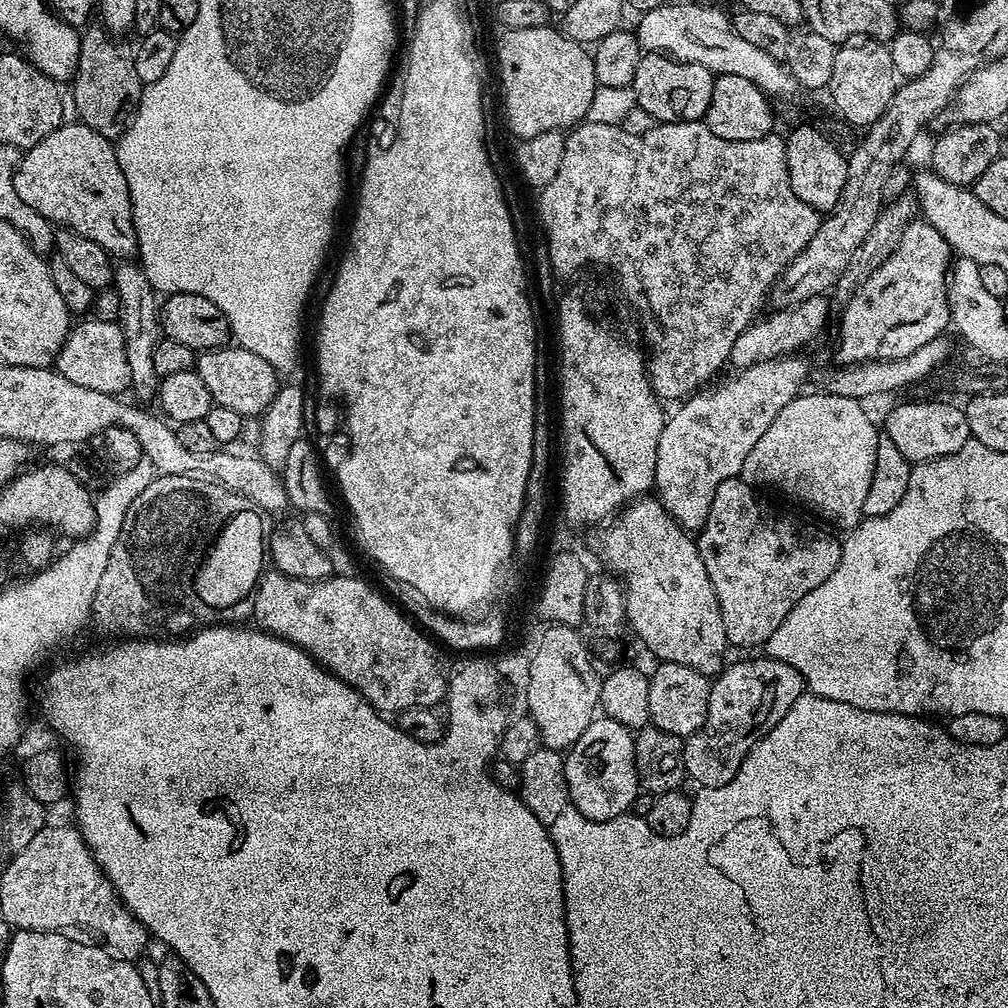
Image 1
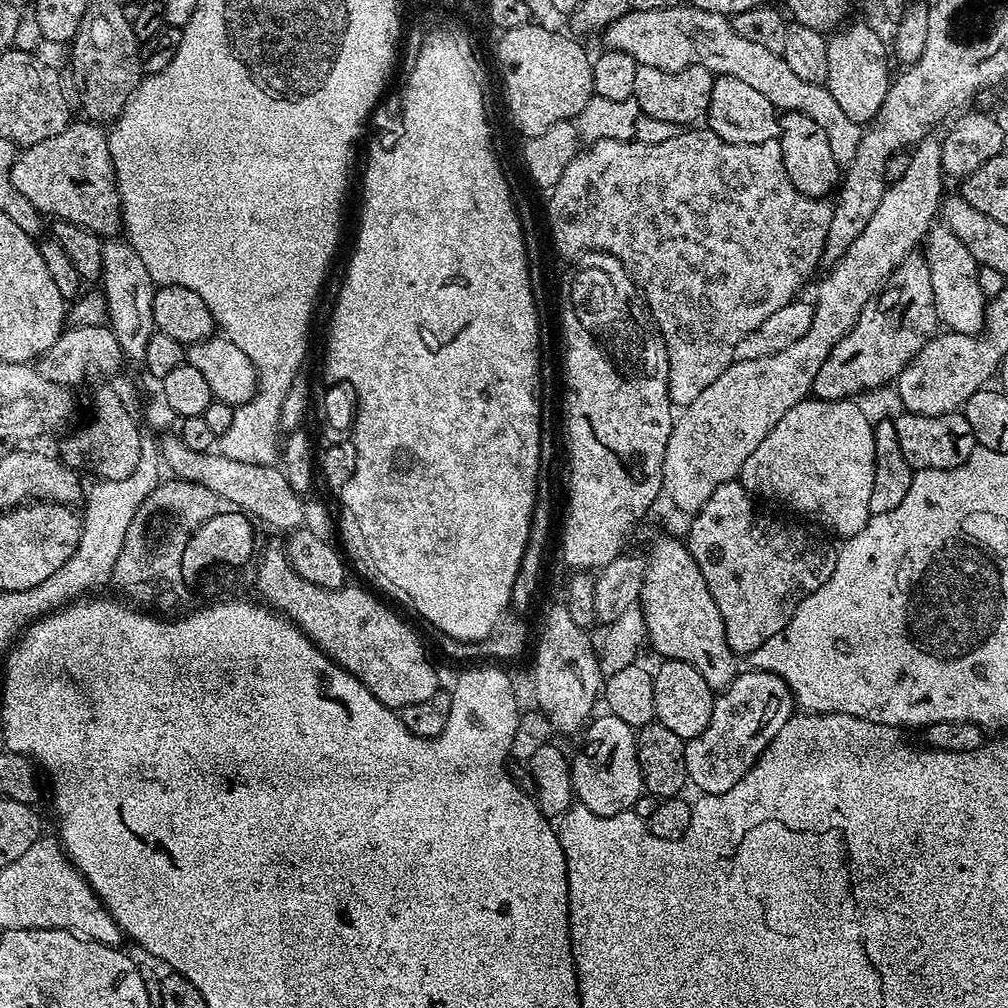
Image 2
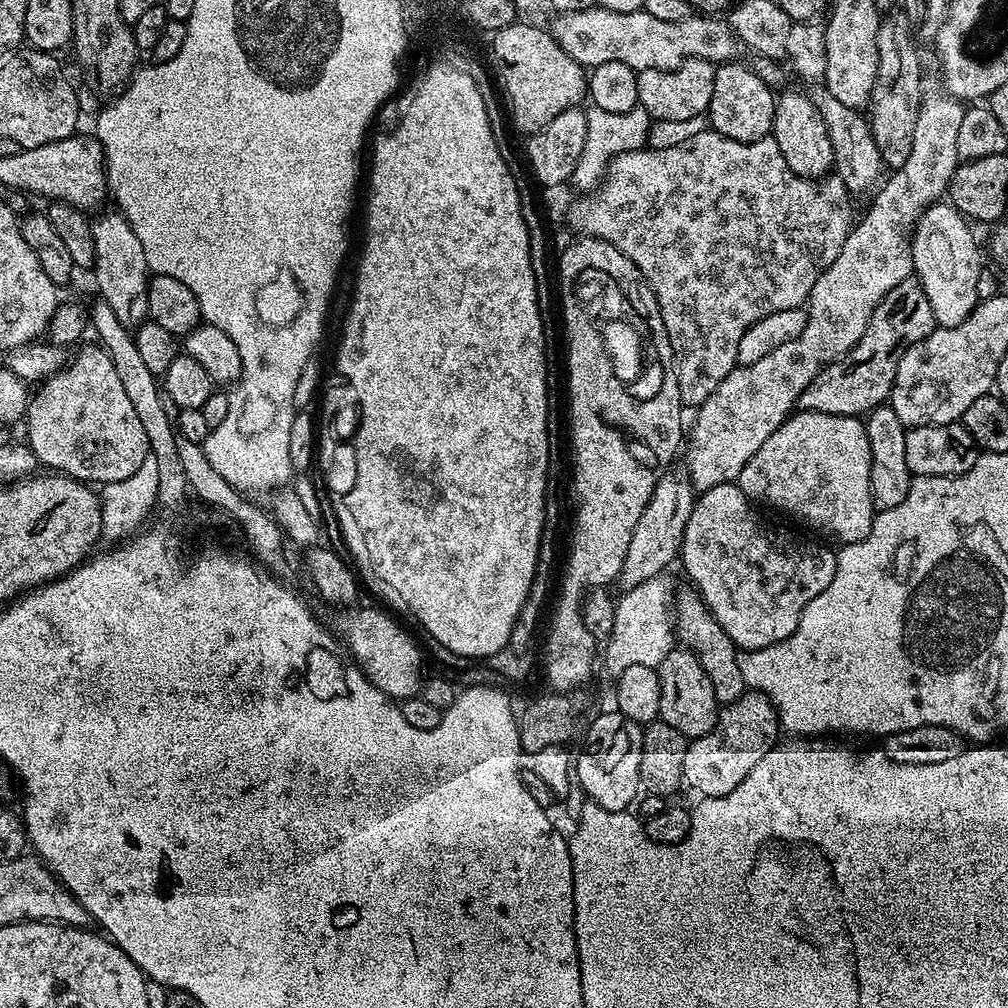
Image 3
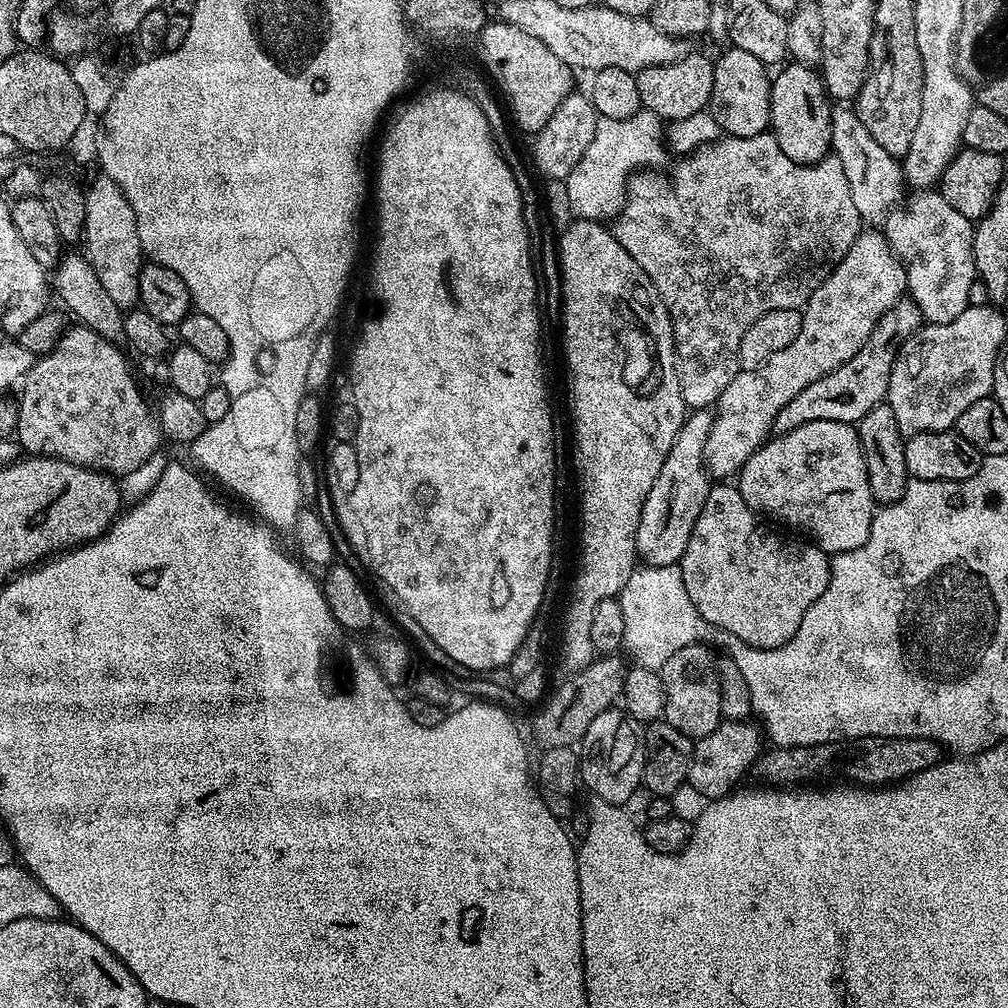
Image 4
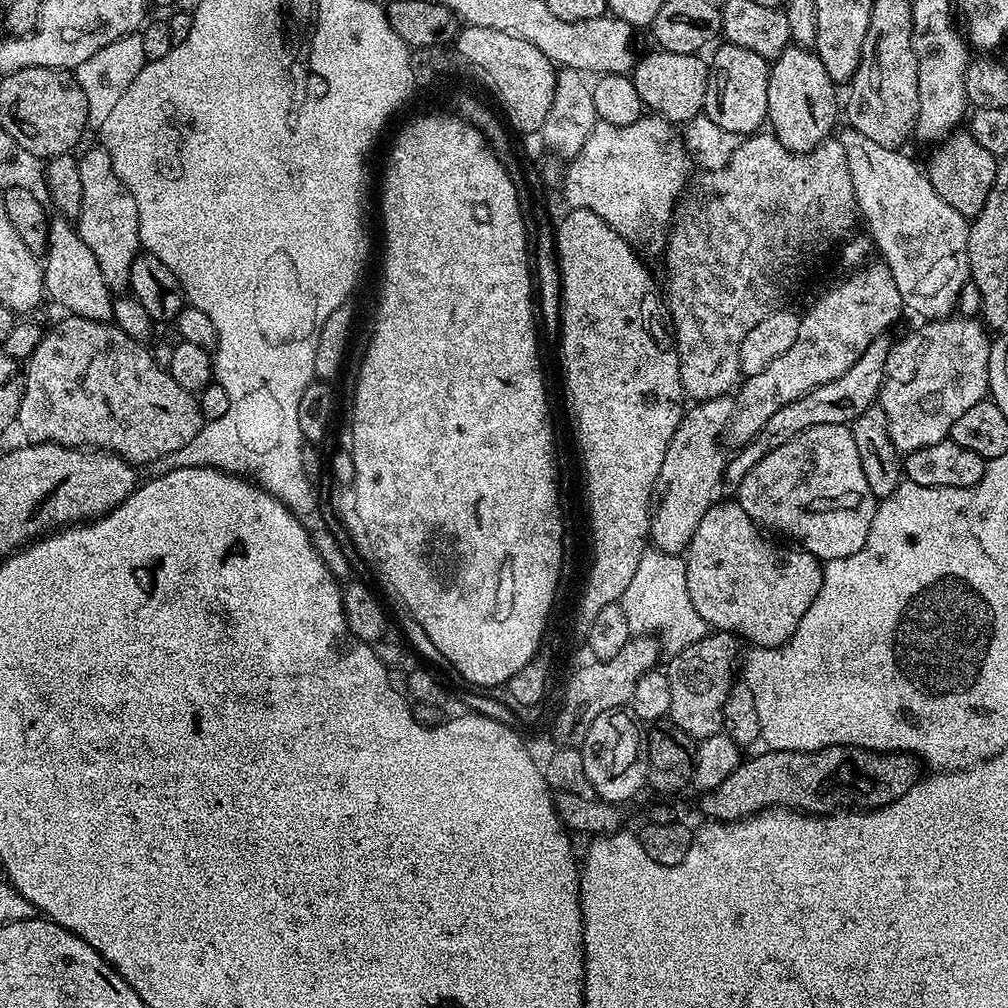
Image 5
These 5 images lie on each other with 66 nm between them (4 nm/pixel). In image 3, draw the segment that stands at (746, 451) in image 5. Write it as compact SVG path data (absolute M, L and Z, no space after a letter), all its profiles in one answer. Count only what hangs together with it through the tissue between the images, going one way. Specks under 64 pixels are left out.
M915 278L904 280L898 286L894 286L894 290L890 290L890 294L886 294L886 298L882 298L882 302L876 307L866 326L866 334L862 334L862 338L845 356L841 356L839 360L835 360L830 366L823 368L818 374L818 378L814 378L814 382L810 382L810 386L806 386L806 390L802 390L796 408L806 412L863 417L872 409L881 407L892 395L894 374L904 351L910 346L922 342L922 338L929 336L937 326L934 310L930 310L930 302L926 299L920 281Z

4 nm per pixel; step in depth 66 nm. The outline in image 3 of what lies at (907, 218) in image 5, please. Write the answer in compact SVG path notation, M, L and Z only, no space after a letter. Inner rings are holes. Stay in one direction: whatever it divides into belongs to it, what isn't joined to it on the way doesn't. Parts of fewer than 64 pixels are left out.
M823 86L813 88L816 89L811 89L811 98L826 122L826 130L830 134L830 146L834 146L835 175L844 180L849 193L857 194L856 192L866 191L872 183L875 185L881 179L880 172L882 173L880 151L872 137L871 123L866 119L863 111L838 102L838 98L834 98L834 94L830 94L827 88ZM941 202L939 204L931 204L931 206L926 209L920 219L916 221L914 227L910 232L910 243L912 245L912 270L915 279L920 281L922 290L926 294L926 299L930 302L930 310L934 310L934 318L936 319L937 325L941 328L949 328L950 326L958 326L958 322L962 322L967 318L968 315L976 309L978 303L978 274L982 271L982 264L980 264L980 252L982 256L982 248L976 245L976 236L972 233L973 225L957 210L952 207L951 203Z

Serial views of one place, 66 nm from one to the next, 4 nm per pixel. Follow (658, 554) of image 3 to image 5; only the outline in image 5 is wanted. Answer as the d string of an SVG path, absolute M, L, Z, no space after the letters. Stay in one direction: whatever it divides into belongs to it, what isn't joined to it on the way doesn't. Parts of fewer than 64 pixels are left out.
M731 395L719 396L713 400L702 400L693 403L678 422L678 430L674 430L674 438L670 438L670 446L666 446L666 458L662 458L662 470L658 470L654 507L650 512L650 540L659 551L680 554L687 549L694 538L694 530L698 530L698 522L702 522L702 514L717 499L716 487L721 487L724 479L726 451L720 445L720 435L729 431L730 425L737 415L738 404Z

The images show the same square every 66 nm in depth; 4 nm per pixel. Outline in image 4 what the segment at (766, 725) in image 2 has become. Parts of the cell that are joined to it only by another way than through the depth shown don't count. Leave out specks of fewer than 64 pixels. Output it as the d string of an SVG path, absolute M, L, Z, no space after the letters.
M724 720L711 734L695 741L688 767L687 783L690 788L692 784L694 791L708 796L704 798L719 798L729 795L739 785L736 783L750 772L762 755L762 732L753 724L748 720Z

